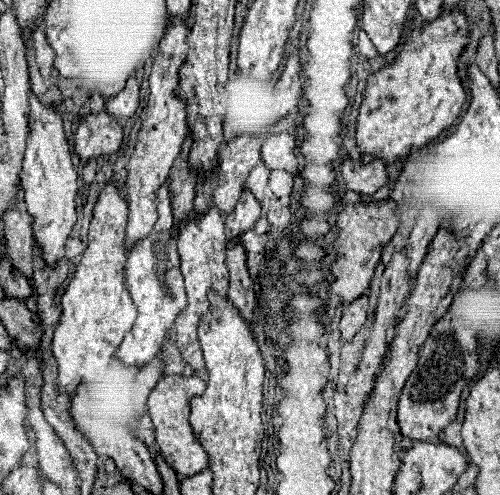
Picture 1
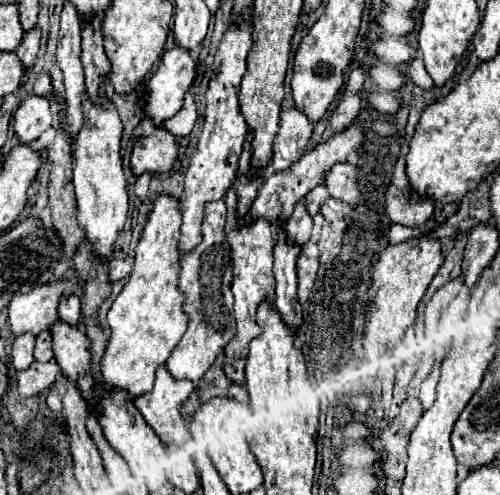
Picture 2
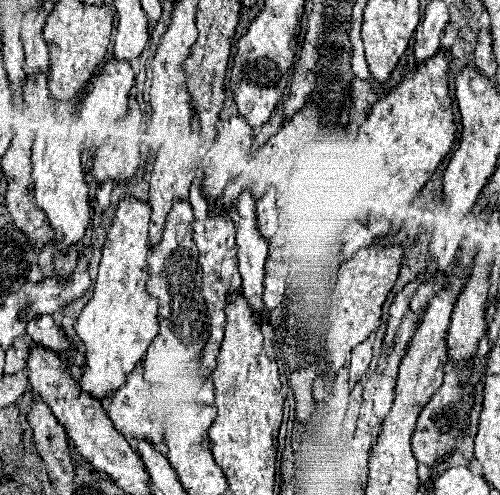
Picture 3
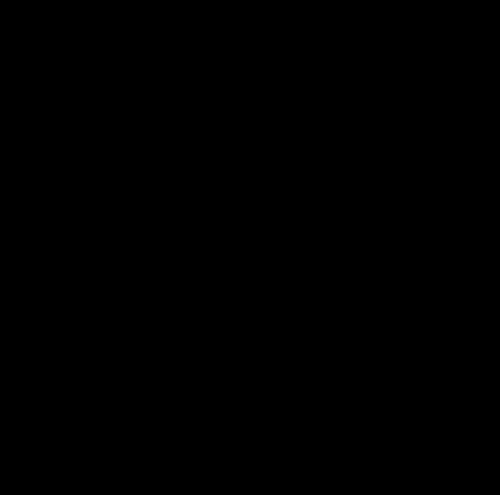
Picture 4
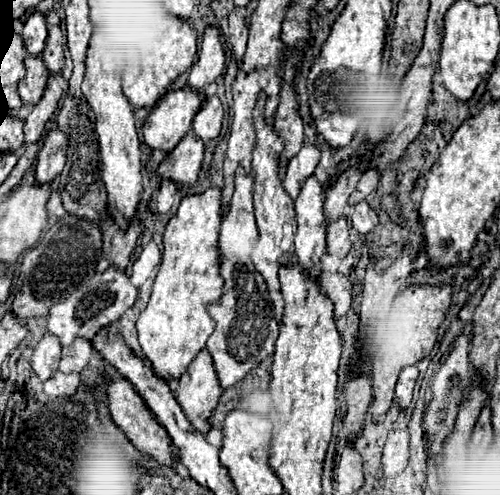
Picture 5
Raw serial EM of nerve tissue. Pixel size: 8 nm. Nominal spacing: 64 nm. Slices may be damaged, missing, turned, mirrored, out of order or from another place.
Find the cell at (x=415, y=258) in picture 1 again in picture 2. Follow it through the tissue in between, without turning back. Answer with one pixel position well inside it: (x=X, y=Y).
(x=486, y=240)

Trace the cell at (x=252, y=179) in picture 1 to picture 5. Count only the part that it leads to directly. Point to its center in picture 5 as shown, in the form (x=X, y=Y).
(x=369, y=180)

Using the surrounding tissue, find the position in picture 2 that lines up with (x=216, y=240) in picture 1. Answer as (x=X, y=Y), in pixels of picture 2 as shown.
(x=264, y=264)

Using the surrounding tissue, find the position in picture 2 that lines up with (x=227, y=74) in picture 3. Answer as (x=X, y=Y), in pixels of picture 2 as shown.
(x=286, y=72)

